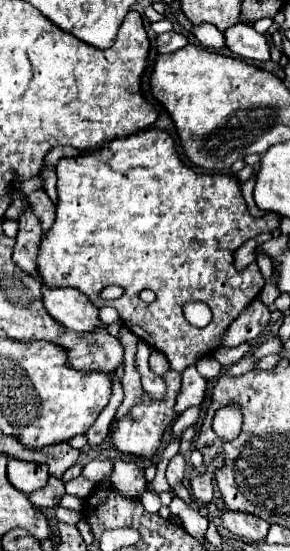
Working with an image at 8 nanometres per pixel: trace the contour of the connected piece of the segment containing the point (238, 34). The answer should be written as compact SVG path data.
M234 25L224 33L228 49L244 59L254 61L268 61L270 59L270 45L266 35L258 33L252 25Z

